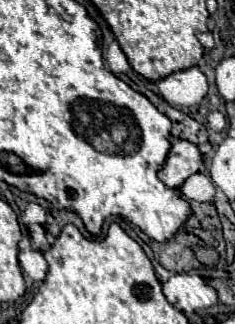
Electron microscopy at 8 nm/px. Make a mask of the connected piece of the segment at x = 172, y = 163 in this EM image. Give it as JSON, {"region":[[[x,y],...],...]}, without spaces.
{"region":[[[173,140],[165,166],[159,172],[159,178],[169,188],[179,188],[191,174],[199,172],[203,164],[201,150],[187,140]]]}

